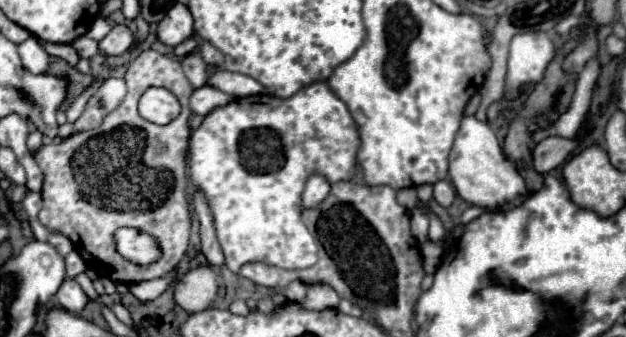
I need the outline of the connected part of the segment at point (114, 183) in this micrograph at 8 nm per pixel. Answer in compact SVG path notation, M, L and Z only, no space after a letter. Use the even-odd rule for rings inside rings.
M142 50L140 56L130 64L126 72L126 86L128 94L124 102L104 118L100 128L88 130L88 132L78 132L68 136L62 144L44 144L36 152L36 162L44 172L44 186L42 186L42 200L44 206L38 214L38 220L42 226L48 230L56 230L64 234L74 248L78 248L78 254L86 262L90 270L94 270L98 276L108 276L112 282L120 284L138 284L146 280L160 278L168 274L172 268L178 266L182 260L186 248L188 248L188 238L190 238L190 208L188 208L188 198L186 198L186 154L188 154L188 140L190 140L190 108L188 108L188 98L192 94L192 86L188 78L182 72L182 66L176 58L168 58L156 50ZM148 86L162 86L176 94L176 98L182 104L182 112L176 120L172 120L168 126L158 126L148 120L144 120L138 114L138 100L140 96L148 90ZM78 152L78 176L80 184L74 176L72 160L76 160ZM122 226L134 226L140 230L150 232L160 240L162 248L162 258L150 266L136 266L122 258L116 252L112 232Z

